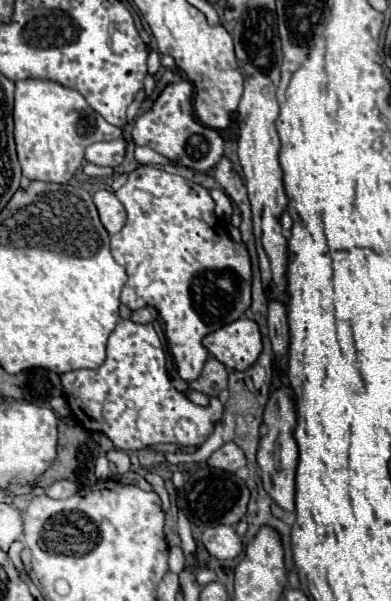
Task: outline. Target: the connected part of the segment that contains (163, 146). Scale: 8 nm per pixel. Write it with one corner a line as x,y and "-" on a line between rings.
191,81
169,83
161,91
161,95
155,99
151,109
135,119
131,135
133,135
135,145
151,147
153,151
167,157
177,167
187,167
193,171
209,171
223,157
223,139
215,129
195,119
191,99
193,99

